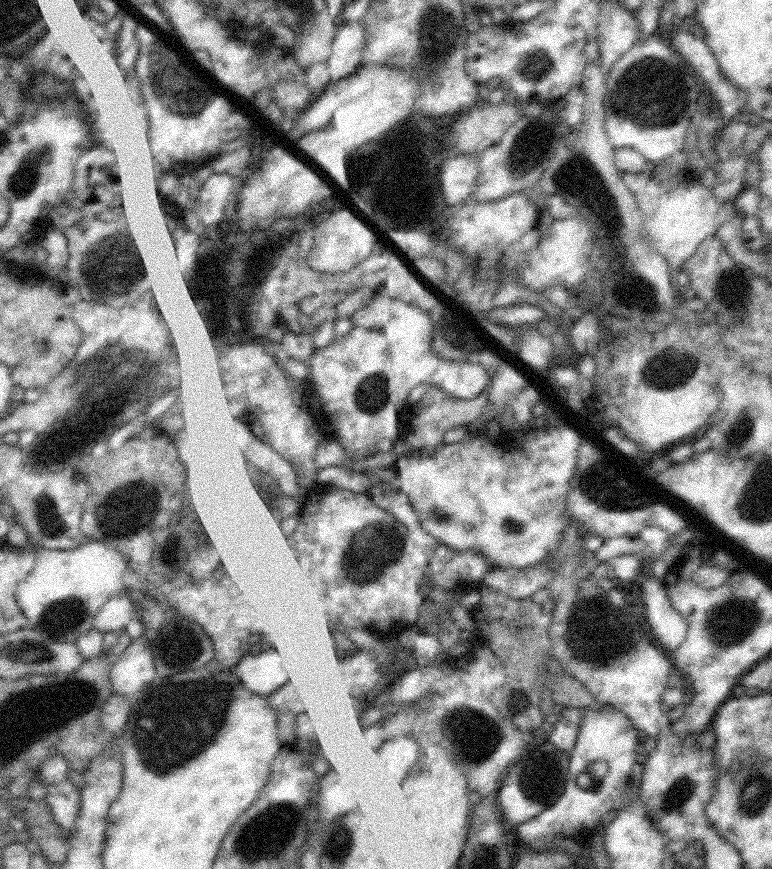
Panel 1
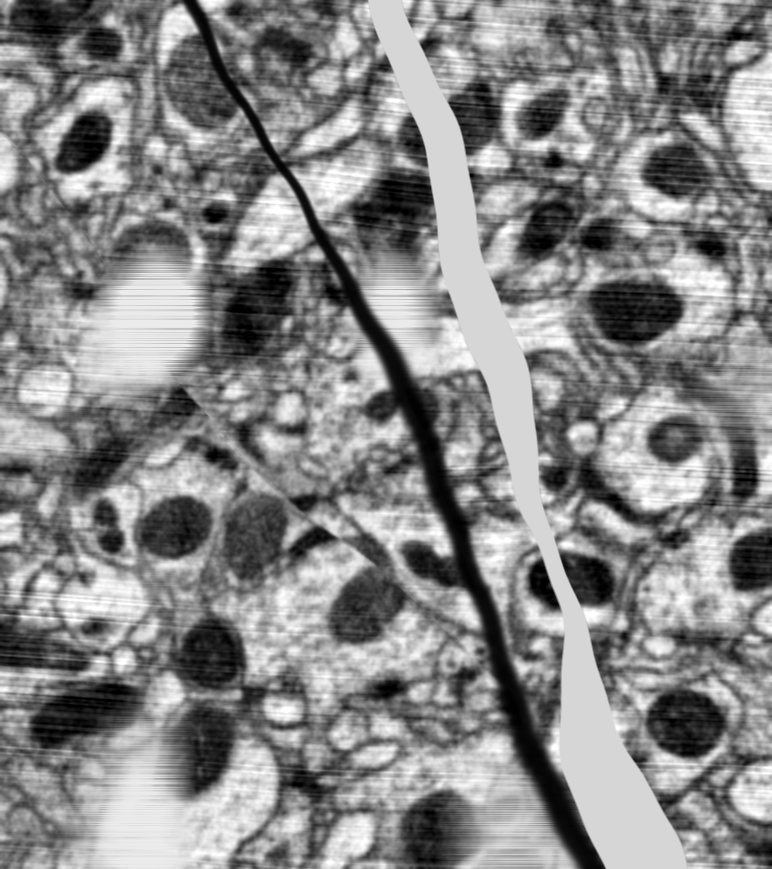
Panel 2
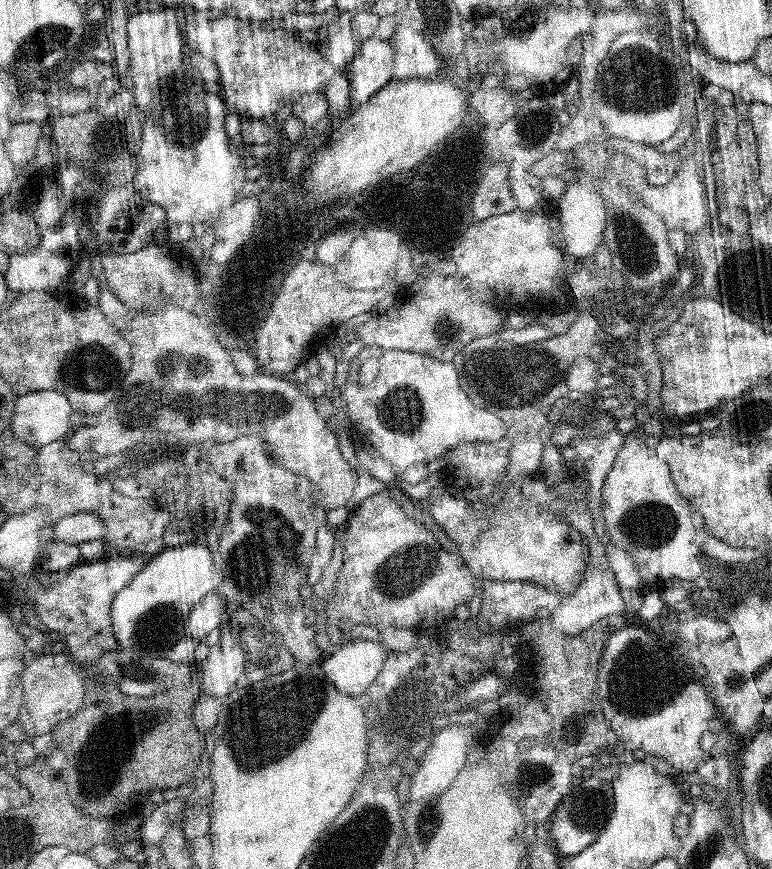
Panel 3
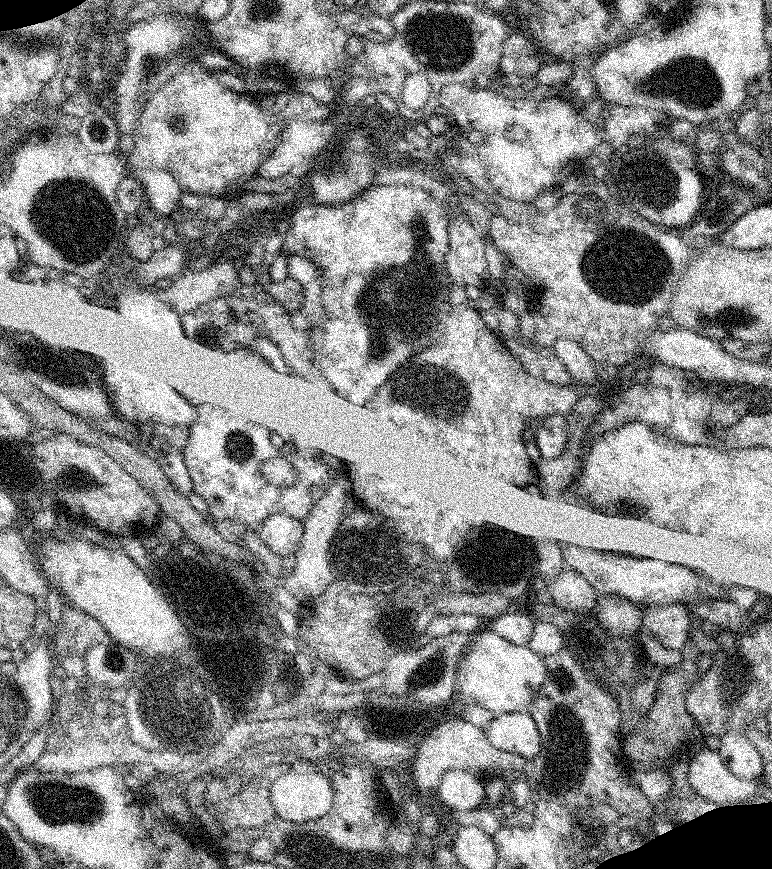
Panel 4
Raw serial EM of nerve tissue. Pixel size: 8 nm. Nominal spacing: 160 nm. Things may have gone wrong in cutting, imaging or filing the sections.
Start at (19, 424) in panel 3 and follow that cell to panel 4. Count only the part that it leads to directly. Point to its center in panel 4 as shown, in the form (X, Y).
(295, 796)

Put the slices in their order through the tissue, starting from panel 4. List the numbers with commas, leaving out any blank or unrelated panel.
4, 2, 1, 3

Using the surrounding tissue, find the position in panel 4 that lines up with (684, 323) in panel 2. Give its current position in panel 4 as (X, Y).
(80, 168)

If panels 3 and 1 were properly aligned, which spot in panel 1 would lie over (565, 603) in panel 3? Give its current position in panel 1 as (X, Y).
(519, 567)

